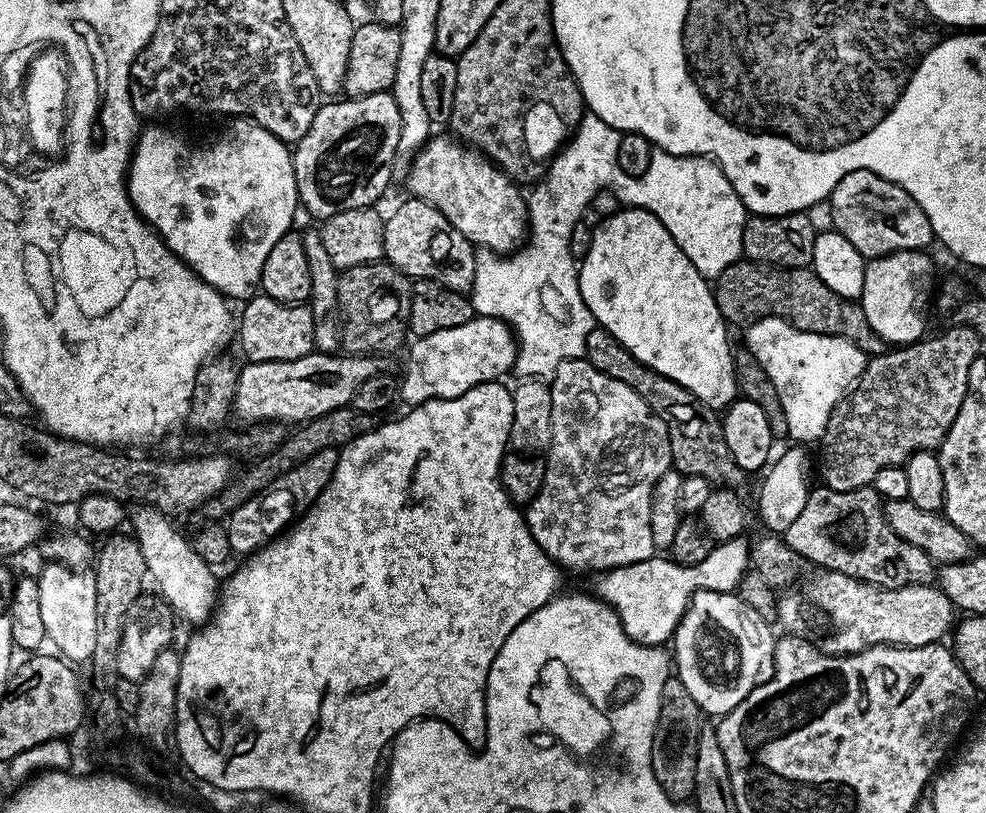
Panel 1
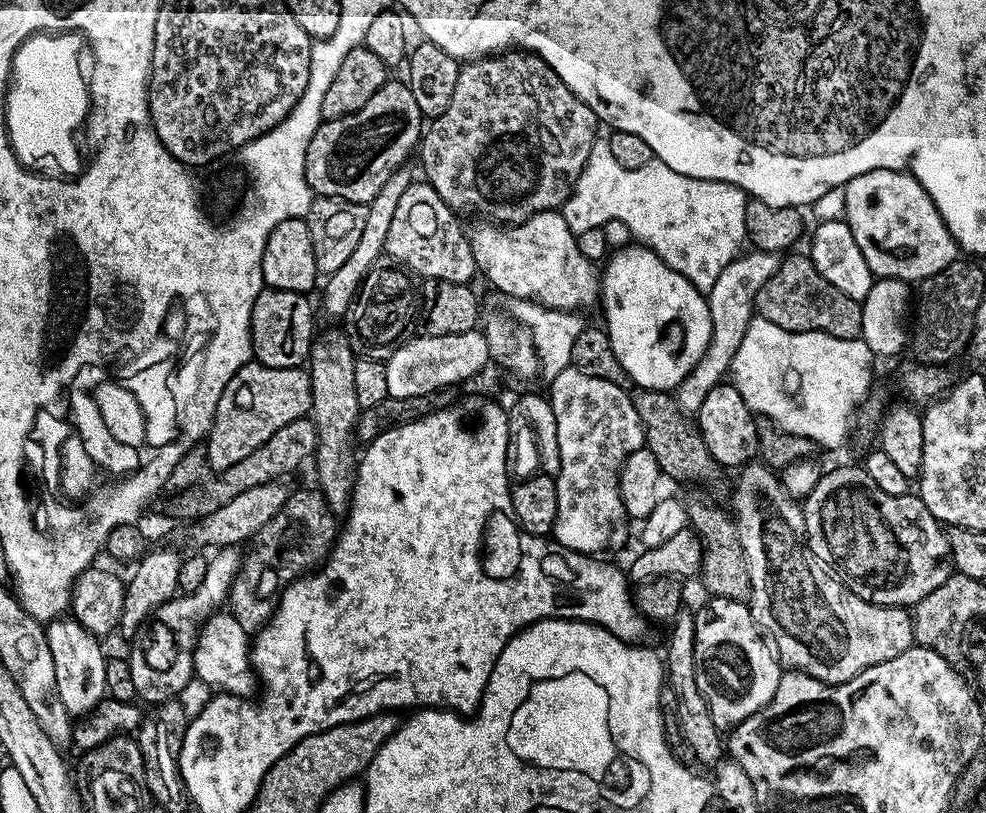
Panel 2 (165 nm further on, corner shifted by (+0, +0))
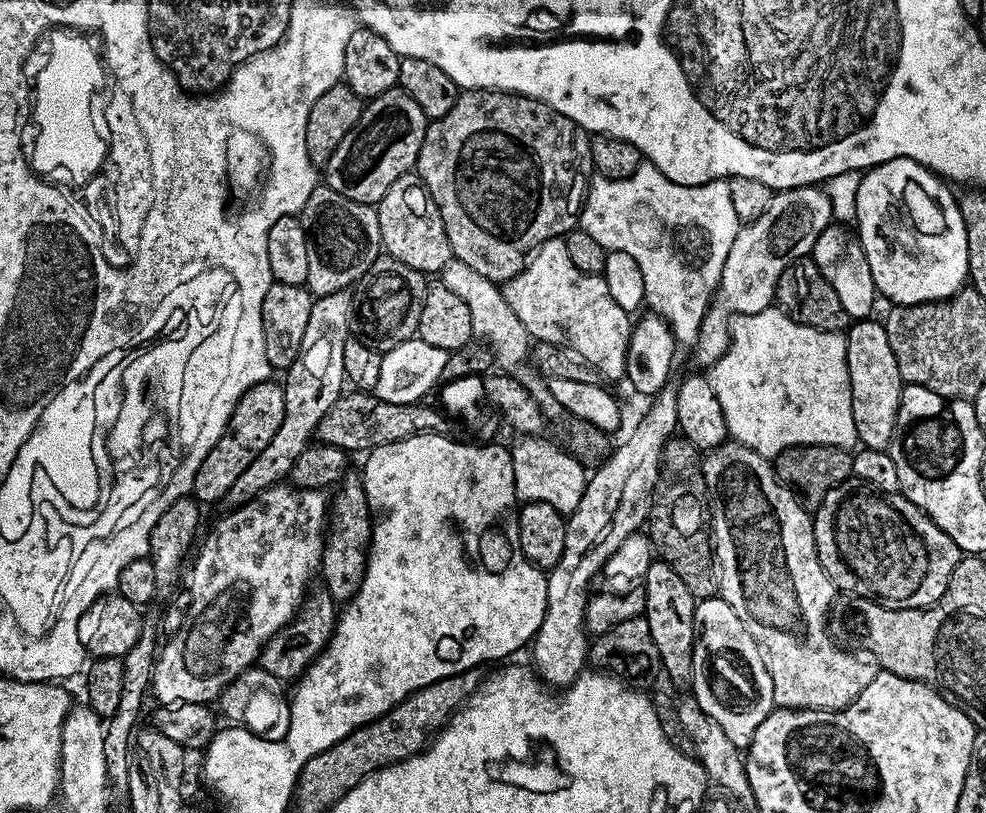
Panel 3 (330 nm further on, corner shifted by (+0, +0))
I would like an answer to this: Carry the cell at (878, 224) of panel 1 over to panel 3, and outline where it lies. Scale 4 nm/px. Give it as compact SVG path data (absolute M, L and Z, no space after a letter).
M903 156L902 158L894 158L888 160L884 164L877 164L875 168L867 169L860 177L860 185L857 192L857 214L854 217L855 223L860 223L860 237L858 243L860 251L866 258L866 262L870 266L870 274L872 280L876 284L876 292L884 295L886 299L892 300L893 305L897 304L925 304L926 302L934 302L935 300L948 300L961 288L965 287L968 280L968 263L966 262L966 226L962 222L962 214L957 197L952 196L952 192L948 188L941 177L929 168L924 168L918 162L914 162L910 158Z

